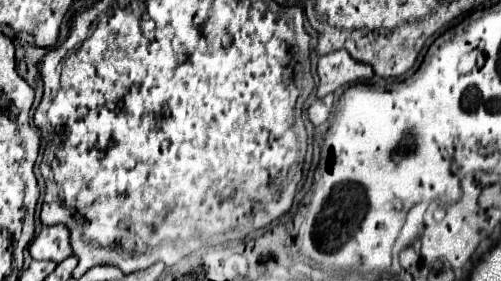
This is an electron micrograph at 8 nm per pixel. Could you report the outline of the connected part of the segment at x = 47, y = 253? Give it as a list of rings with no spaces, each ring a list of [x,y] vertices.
[[[44,226],[42,232],[30,244],[30,256],[34,260],[54,260],[60,264],[68,256],[72,256],[70,248],[70,232],[66,226]]]

